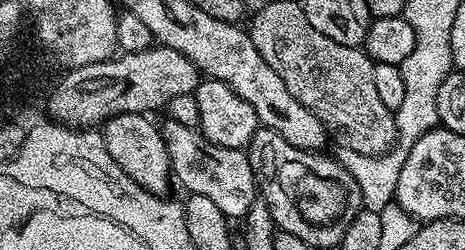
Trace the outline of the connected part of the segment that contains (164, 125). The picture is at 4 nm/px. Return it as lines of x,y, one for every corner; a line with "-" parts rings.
169,118
163,120
160,127
173,179
177,183
179,180
189,195
204,194
204,198
210,199
227,218
245,218
260,196
249,155
240,148
225,148
208,142
208,138
204,138
197,128
180,126
180,122

